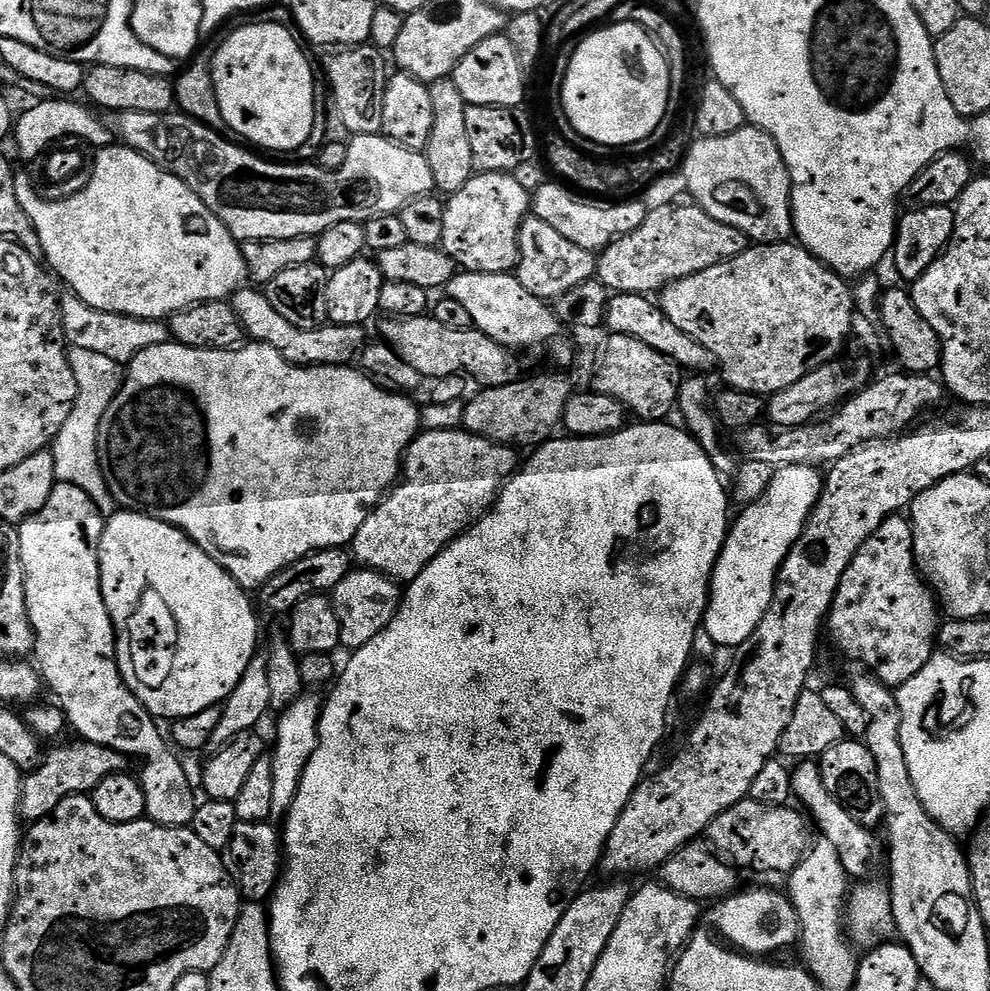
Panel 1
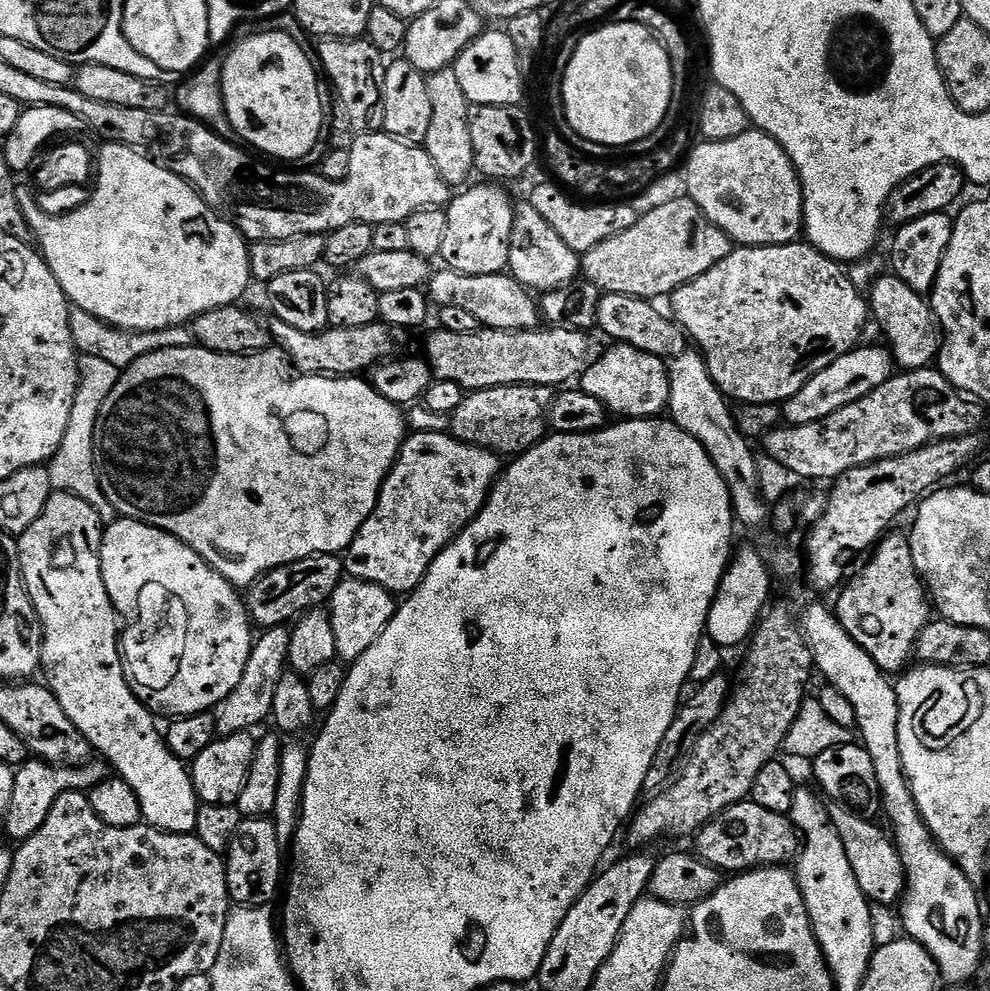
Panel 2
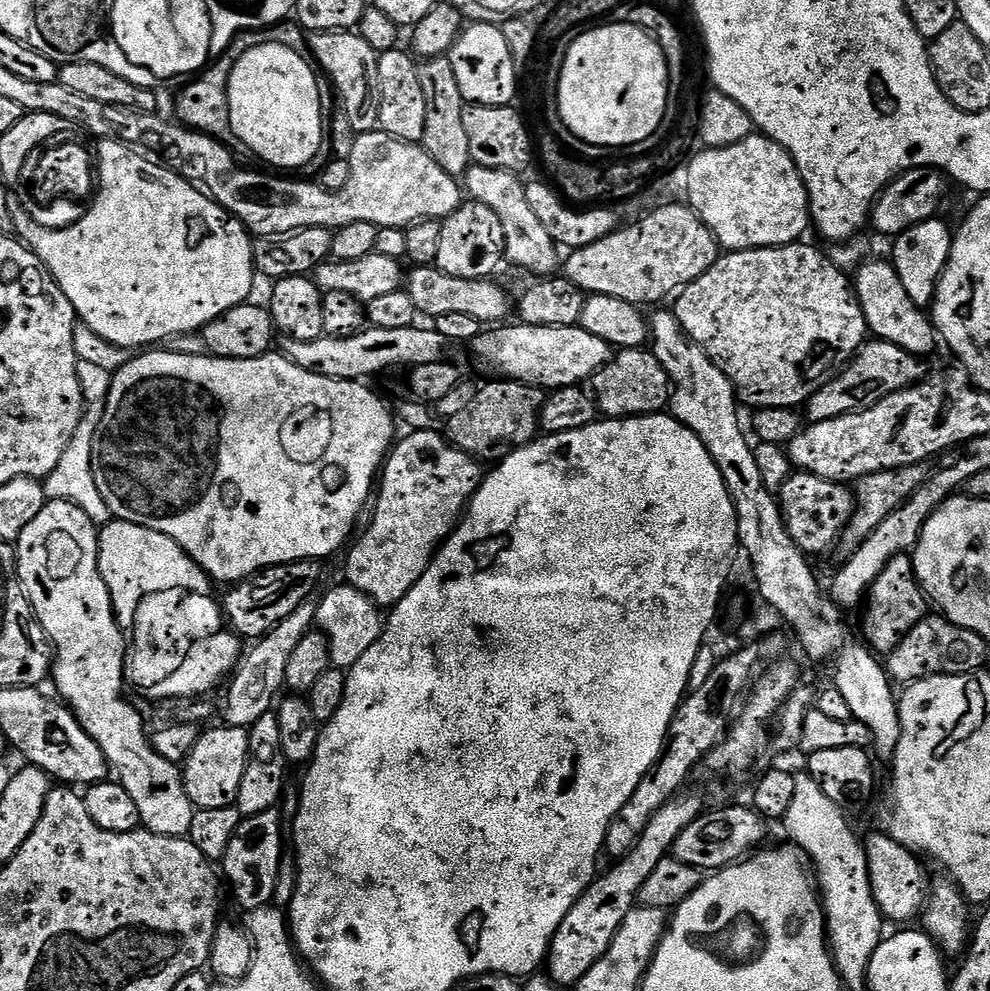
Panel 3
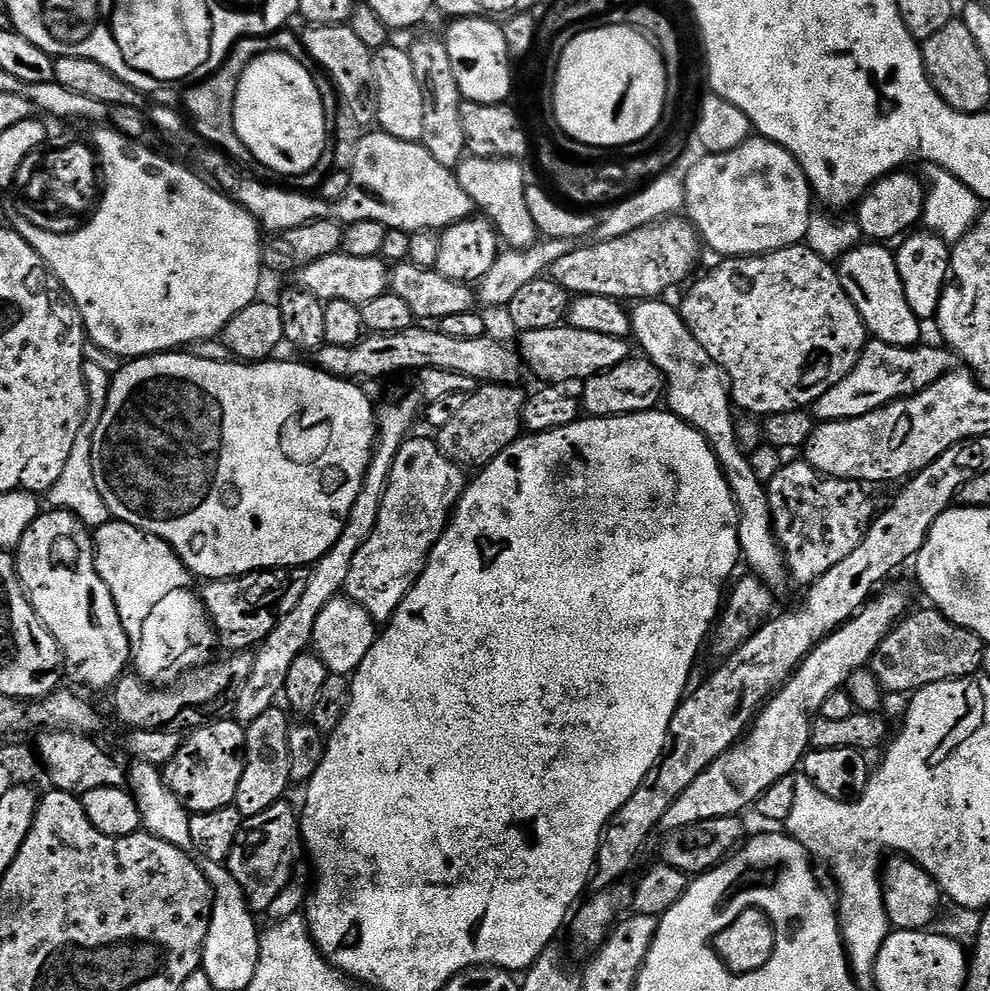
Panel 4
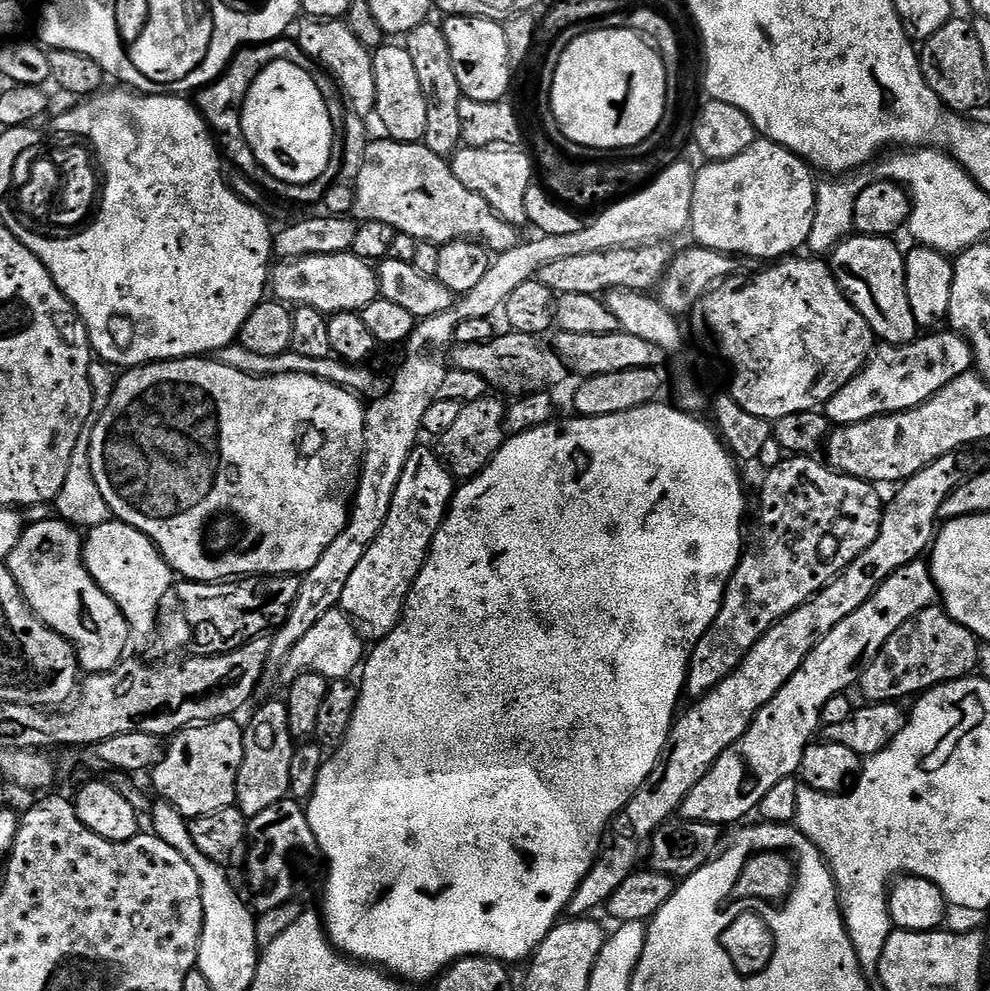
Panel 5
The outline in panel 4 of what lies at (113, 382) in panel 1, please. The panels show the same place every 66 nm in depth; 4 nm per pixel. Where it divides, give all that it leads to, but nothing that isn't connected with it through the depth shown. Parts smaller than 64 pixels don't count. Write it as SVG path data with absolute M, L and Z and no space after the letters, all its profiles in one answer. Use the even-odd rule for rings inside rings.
M85 363L84 381L88 395L86 418L82 422L82 430L78 430L78 438L74 438L74 447L70 450L70 458L66 461L66 467L62 469L58 482L54 482L54 486L50 486L46 494L46 504L48 500L49 509L74 514L89 530L100 528L113 519L111 510L106 506L106 498L102 498L102 493L98 491L98 482L94 482L94 462L92 461L94 430L102 418L102 410L106 410L106 398L110 394L112 378L113 373L102 370L102 366Z

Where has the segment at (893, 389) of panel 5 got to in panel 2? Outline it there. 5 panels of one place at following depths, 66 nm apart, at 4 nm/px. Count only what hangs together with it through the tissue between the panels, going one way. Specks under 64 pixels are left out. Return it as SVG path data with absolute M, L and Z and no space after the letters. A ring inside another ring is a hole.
M884 346L881 348L864 347L853 348L845 356L838 358L838 362L834 362L830 366L826 366L826 370L814 374L814 378L810 378L810 382L806 382L806 386L802 386L802 390L798 390L798 394L794 394L789 400L784 401L783 419L789 425L818 422L822 418L834 414L842 406L850 406L854 402L866 398L866 394L878 390L878 386L886 383L894 375L894 357L891 351Z

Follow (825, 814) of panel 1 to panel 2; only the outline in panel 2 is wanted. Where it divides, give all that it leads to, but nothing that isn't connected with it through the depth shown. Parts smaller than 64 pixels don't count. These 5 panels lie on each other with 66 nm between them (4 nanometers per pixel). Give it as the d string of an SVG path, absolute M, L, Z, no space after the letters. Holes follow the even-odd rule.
M832 806L828 808L828 816L836 832L842 838L846 858L850 858L850 866L854 870L854 878L858 878L858 886L862 886L862 894L873 905L901 903L906 891L906 877L902 858L896 849L896 841L887 831L879 828L879 823L869 822L847 808Z

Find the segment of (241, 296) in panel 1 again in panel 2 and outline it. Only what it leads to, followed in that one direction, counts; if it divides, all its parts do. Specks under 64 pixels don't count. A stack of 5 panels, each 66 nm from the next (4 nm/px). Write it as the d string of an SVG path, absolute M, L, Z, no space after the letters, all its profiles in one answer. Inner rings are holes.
M273 319L270 324L270 336L278 343L279 351L292 361L297 373L309 376L338 376L352 378L357 374L367 373L379 360L387 360L397 355L405 333L389 324L377 322L370 326L350 326L349 328L333 328L323 332L303 332L294 330L294 326L286 326L286 322Z

